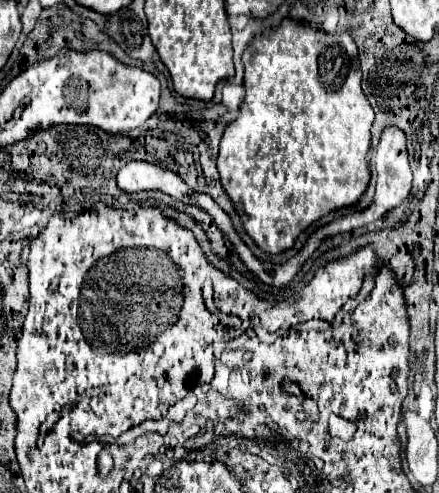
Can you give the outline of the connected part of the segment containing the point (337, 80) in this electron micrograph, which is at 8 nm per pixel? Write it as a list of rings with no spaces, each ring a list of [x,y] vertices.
[[[283,18],[283,22],[271,34],[267,34],[267,36],[261,34],[261,36],[255,36],[251,40],[251,44],[243,52],[243,64],[245,64],[245,90],[247,92],[245,92],[243,104],[239,108],[237,120],[231,122],[227,126],[227,130],[223,132],[221,146],[219,146],[219,158],[217,158],[217,168],[219,168],[219,174],[221,174],[223,190],[235,202],[235,206],[245,214],[243,224],[245,224],[247,234],[267,254],[281,254],[281,252],[289,250],[293,246],[295,238],[307,226],[311,226],[315,220],[319,220],[321,216],[329,214],[335,208],[357,204],[361,194],[367,190],[371,172],[369,172],[369,164],[367,164],[365,158],[367,158],[369,140],[371,140],[369,130],[371,130],[371,124],[373,124],[373,108],[371,108],[367,96],[361,90],[361,68],[359,68],[359,58],[357,58],[357,46],[355,46],[355,42],[349,34],[343,34],[343,38],[339,38],[339,36],[327,34],[319,28],[311,28],[311,26],[295,22],[291,18]]]

